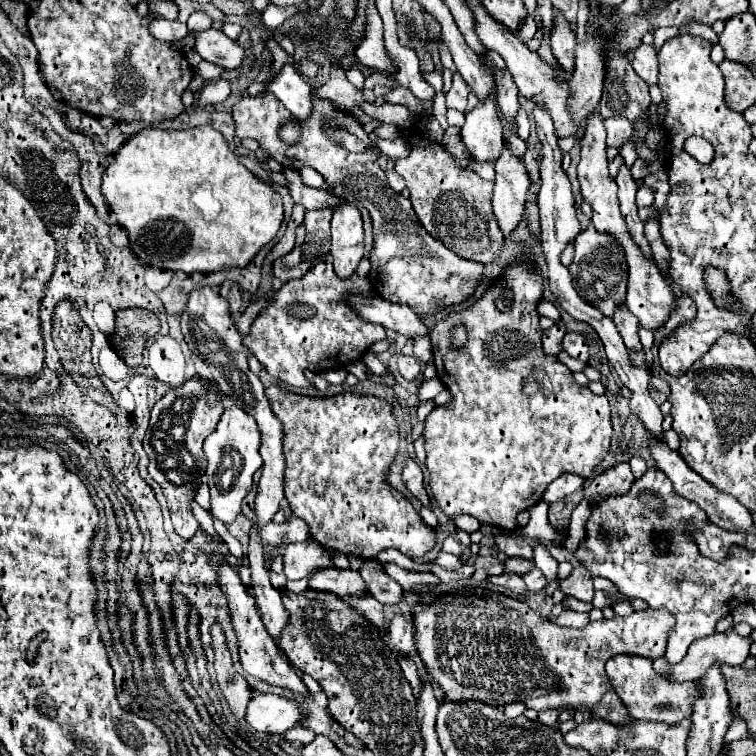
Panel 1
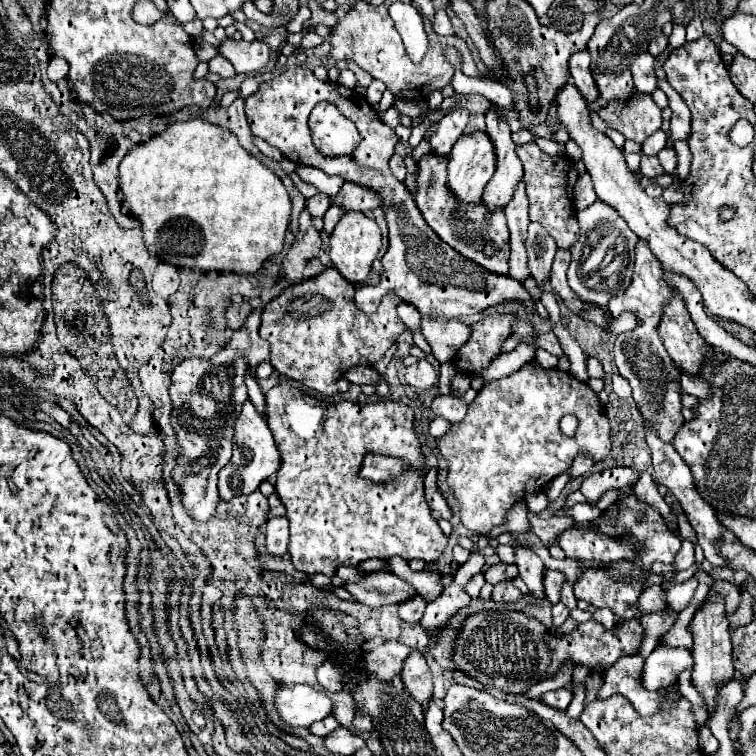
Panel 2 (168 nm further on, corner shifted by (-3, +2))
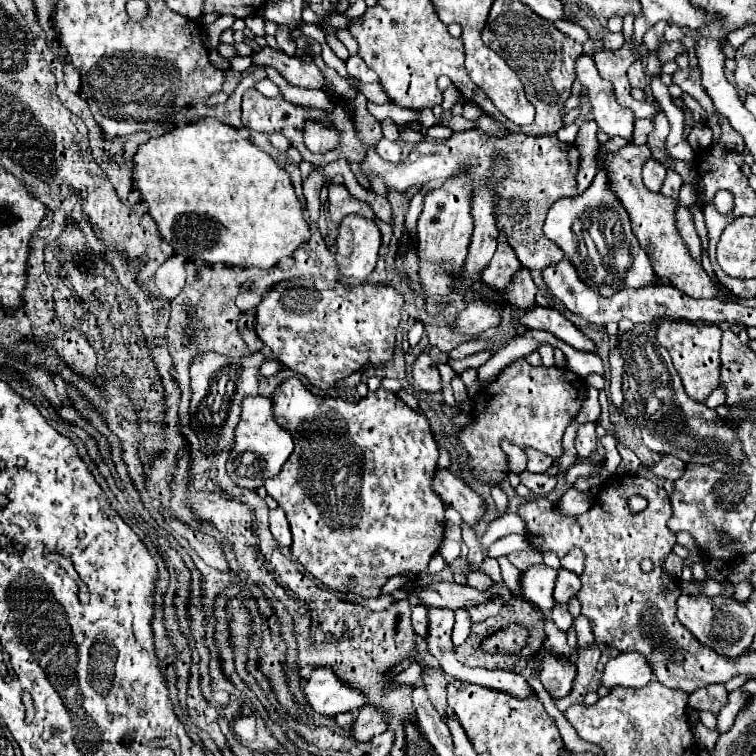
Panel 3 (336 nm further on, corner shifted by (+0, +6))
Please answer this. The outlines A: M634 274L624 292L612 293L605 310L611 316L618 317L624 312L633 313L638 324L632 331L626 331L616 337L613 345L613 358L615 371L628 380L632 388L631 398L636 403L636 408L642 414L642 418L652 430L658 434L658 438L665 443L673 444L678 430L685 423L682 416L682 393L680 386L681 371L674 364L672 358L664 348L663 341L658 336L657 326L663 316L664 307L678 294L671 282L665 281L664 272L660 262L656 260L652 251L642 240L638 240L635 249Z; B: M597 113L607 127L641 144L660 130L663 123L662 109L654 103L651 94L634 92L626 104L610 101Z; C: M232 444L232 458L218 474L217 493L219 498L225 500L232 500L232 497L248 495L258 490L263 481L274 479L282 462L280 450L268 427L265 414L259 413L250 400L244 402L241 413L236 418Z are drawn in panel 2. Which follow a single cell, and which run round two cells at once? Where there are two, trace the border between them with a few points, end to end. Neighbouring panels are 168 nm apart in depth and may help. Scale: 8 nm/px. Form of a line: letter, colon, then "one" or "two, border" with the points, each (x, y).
A: one
B: one
C: one

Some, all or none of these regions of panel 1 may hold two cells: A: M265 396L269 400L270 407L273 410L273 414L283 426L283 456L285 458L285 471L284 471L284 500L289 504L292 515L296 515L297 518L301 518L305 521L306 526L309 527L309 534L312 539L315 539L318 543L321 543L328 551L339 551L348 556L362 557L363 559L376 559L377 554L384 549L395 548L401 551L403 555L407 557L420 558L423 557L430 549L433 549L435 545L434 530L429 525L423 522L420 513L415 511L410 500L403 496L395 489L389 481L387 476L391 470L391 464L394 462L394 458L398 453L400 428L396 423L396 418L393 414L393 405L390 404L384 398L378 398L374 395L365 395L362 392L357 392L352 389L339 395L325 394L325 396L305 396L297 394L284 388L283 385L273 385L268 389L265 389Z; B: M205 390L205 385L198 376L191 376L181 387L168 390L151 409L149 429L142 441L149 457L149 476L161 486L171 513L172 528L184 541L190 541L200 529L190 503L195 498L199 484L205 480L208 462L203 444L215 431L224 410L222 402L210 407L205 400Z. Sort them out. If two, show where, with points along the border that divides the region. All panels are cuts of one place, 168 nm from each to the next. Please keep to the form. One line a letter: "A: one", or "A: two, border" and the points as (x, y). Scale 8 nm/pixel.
A: one
B: one

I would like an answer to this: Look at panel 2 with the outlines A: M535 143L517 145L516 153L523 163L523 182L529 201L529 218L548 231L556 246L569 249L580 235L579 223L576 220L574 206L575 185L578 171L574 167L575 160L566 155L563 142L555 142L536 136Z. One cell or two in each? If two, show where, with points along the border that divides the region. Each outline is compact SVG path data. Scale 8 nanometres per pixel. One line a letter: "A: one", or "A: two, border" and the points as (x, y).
A: two, border (535, 143), (549, 154), (556, 152), (565, 153)

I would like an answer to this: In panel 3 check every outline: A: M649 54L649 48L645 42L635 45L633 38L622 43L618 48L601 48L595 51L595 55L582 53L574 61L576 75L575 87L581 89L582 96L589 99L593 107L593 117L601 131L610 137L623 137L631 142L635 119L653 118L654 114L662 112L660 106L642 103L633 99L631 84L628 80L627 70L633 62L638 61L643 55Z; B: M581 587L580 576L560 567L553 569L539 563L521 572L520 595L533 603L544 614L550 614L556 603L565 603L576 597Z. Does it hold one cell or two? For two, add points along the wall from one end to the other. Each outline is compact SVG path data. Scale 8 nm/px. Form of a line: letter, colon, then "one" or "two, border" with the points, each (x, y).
A: two, border (592, 56), (599, 74), (612, 85), (617, 102), (625, 106), (635, 118)
B: two, border (556, 570), (552, 590), (552, 597), (556, 602)

